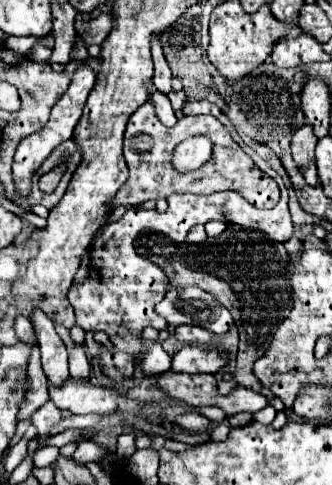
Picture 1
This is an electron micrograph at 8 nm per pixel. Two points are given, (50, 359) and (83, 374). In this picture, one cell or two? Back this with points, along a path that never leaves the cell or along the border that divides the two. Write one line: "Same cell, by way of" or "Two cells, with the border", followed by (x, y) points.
Two cells, with the border (54, 323), (57, 334), (61, 337), (61, 340), (63, 340), (68, 350), (70, 377)

